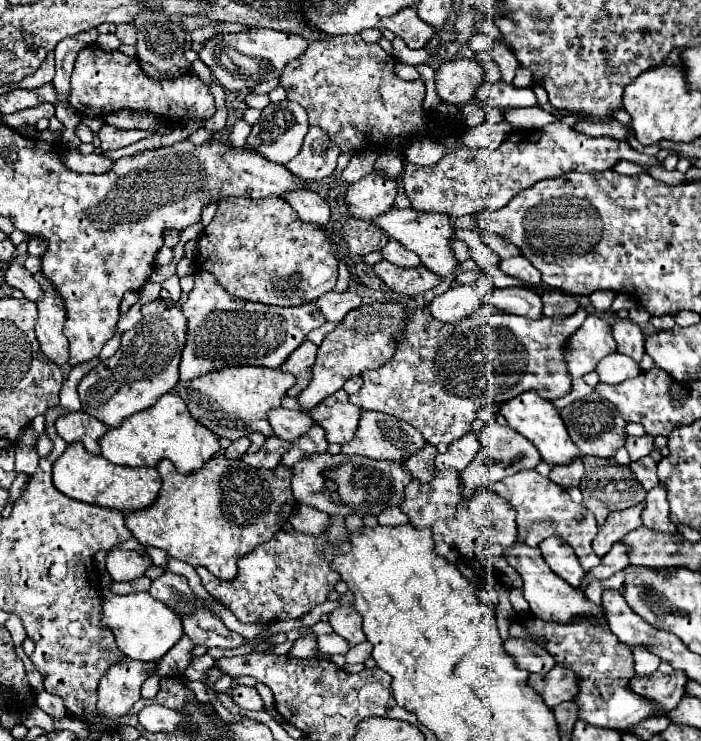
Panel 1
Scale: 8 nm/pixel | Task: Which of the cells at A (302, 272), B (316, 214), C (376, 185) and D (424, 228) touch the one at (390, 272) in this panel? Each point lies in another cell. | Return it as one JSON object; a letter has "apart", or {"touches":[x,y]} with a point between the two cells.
{"A":"apart","B":"apart","C":"apart","D":{"touches":[430,270]}}

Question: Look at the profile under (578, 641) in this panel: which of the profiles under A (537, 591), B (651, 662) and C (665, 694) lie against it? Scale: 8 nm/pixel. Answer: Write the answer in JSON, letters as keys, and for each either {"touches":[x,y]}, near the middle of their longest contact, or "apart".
{"A":{"touches":[561,623]},"B":{"touches":[633,660]},"C":{"touches":[642,696]}}

